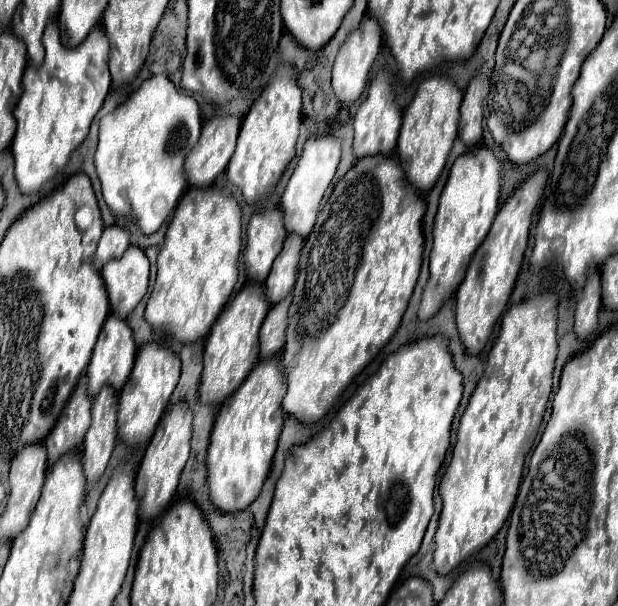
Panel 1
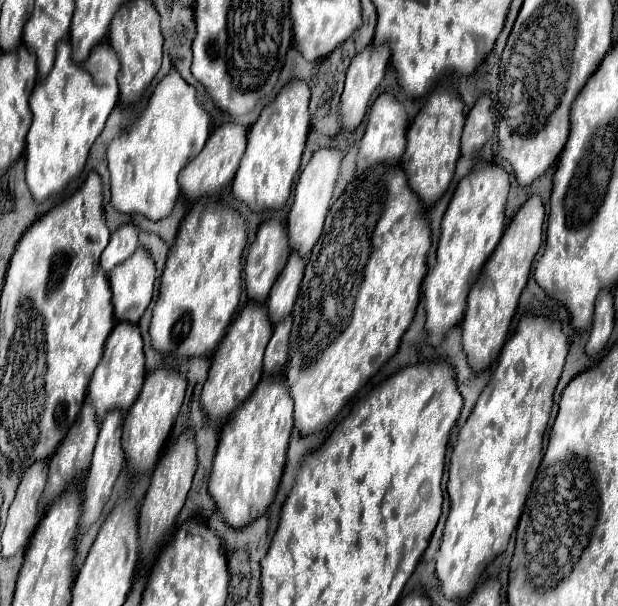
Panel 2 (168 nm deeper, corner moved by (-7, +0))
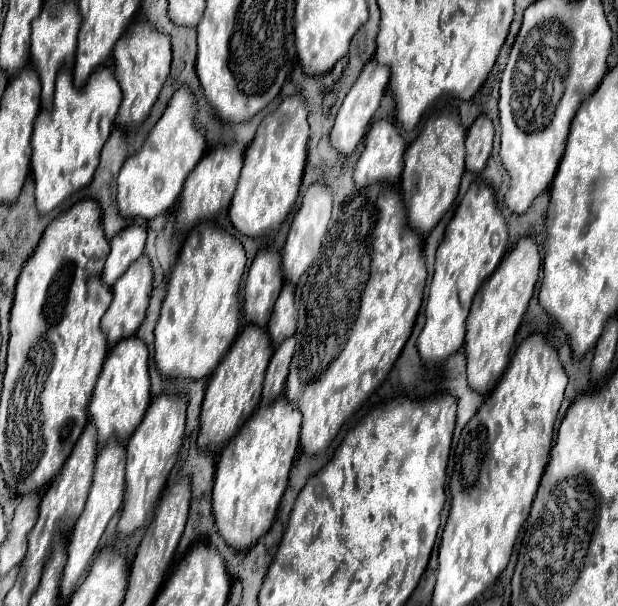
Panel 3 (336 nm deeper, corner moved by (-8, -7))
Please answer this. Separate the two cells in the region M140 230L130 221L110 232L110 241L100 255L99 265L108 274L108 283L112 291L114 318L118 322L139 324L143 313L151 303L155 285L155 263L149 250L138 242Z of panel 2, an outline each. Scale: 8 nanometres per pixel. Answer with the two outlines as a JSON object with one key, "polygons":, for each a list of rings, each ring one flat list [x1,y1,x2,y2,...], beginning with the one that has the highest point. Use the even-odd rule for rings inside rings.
{"polygons":[[[130,221,110,232,110,241,100,255,99,265,108,274,117,264,125,262,139,246,140,230]],[[138,246,133,255,123,263,119,263,108,273,108,283,112,291,114,318,118,322,139,324,143,313,151,303,155,285,155,263,146,247]]]}

